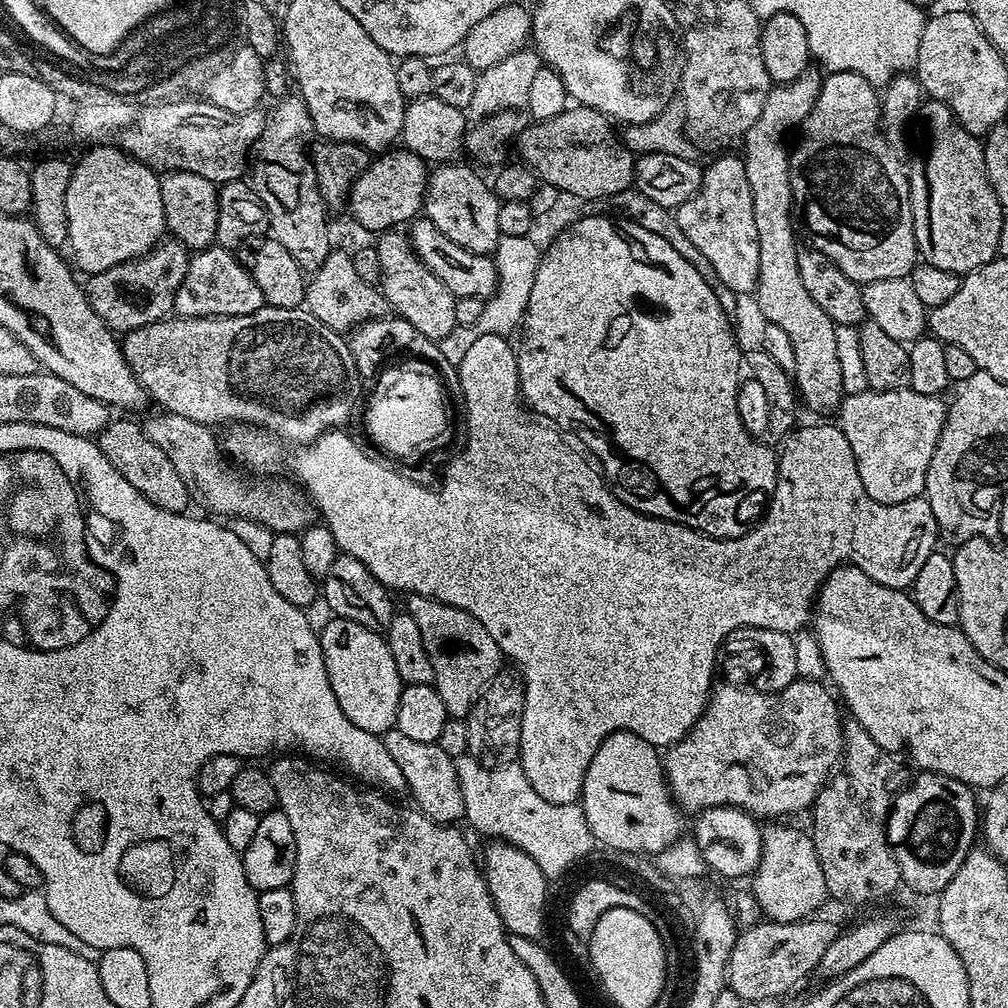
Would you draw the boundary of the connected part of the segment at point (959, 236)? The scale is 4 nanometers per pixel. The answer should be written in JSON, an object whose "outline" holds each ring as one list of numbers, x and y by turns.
{"outline":[[931,98,921,103,919,122,920,153,917,154,912,168,910,164,910,171,906,176,917,253,922,257,923,263,938,266,938,270,950,270,957,274,973,272,975,268,981,268,997,259,1002,222,1006,219,1006,209,998,202,986,174,983,143,957,122,955,114,946,105]]}

